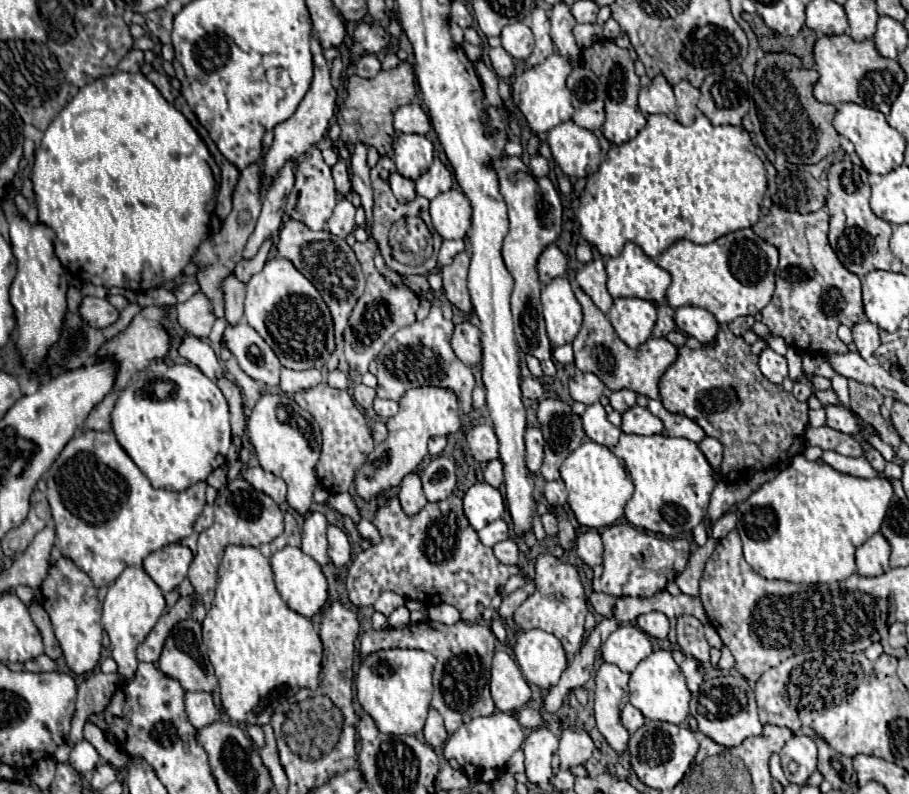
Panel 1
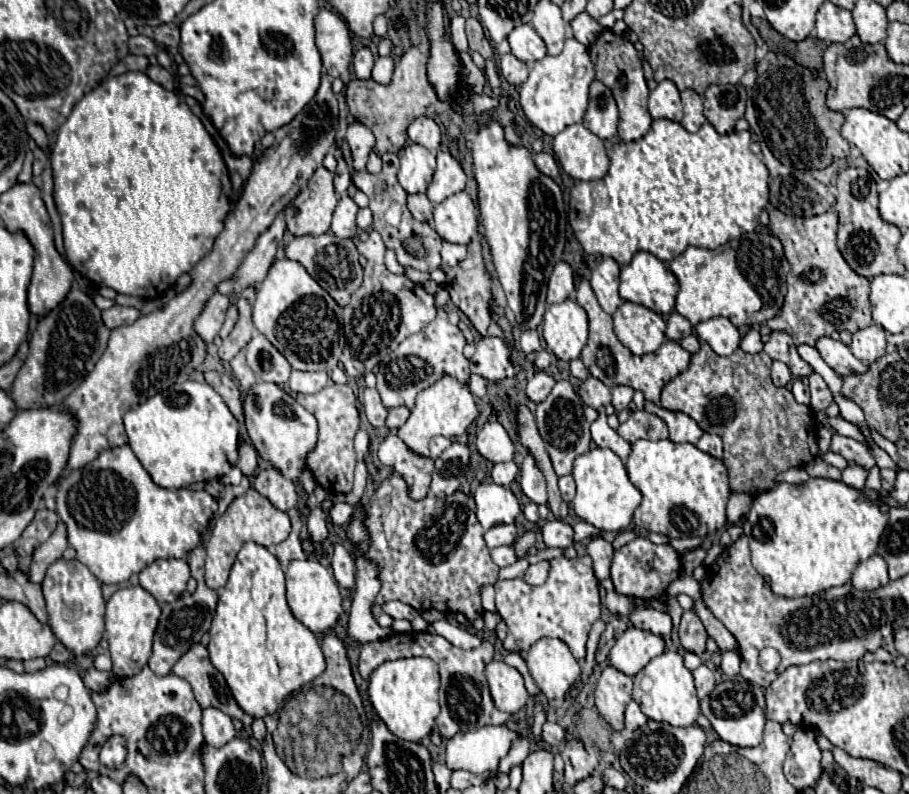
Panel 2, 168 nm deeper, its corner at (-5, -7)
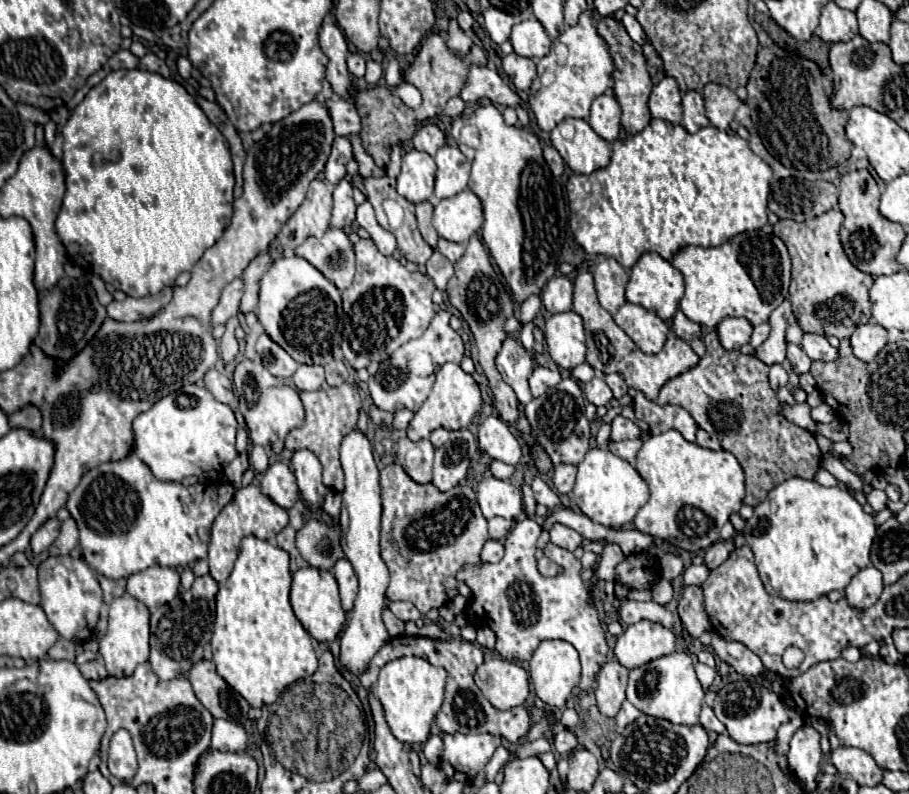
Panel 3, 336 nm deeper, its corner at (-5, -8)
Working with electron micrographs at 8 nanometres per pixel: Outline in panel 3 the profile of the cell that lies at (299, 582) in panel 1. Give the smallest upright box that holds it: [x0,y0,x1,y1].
[291,567,345,641]

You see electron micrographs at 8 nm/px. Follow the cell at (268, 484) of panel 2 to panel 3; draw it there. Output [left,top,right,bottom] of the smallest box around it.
[261,461,299,509]

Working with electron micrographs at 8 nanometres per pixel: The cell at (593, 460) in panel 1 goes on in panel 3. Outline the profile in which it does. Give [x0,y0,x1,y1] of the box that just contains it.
[573,447,649,529]

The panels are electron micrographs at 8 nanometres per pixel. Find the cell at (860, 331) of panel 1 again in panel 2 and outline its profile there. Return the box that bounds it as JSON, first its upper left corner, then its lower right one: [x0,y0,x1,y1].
[849,324,885,364]

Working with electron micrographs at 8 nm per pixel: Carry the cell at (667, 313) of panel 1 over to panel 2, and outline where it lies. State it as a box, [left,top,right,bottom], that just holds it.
[665,312,693,342]

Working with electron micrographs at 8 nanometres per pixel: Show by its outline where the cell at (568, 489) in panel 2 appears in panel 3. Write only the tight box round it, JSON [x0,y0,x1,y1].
[553,463,577,495]

